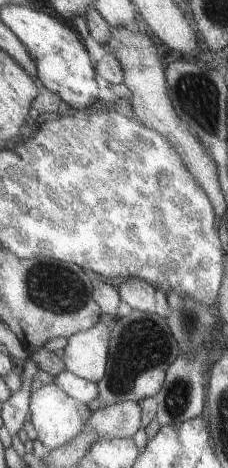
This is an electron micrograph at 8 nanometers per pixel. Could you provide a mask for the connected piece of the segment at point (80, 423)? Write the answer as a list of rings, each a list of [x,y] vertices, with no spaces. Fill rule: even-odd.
[[[42,378],[35,384],[32,392],[33,395],[31,395],[30,402],[31,422],[38,432],[38,439],[50,450],[63,447],[63,445],[75,439],[83,431],[83,427],[89,423],[89,419],[94,413],[85,403],[79,403],[79,401],[69,397],[53,381],[48,382]]]

